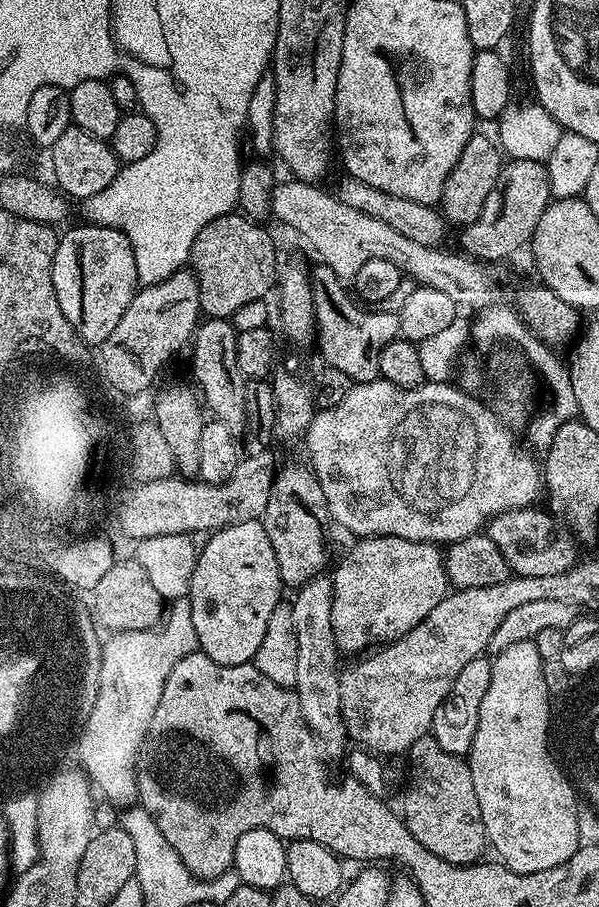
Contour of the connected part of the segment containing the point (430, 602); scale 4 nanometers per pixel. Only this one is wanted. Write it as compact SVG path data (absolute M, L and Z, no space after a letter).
M365 536L355 541L352 552L348 552L340 560L336 572L332 577L332 605L330 606L330 622L334 626L334 638L336 639L336 647L341 653L356 652L352 654L360 654L365 650L375 649L377 646L383 646L402 638L410 630L414 630L414 626L418 626L418 622L422 622L426 618L426 614L430 614L430 610L434 610L434 606L438 606L438 602L442 602L442 598L447 596L450 591L448 582L448 571L444 565L444 552L437 545L427 540L407 540L406 538L398 538L397 536Z

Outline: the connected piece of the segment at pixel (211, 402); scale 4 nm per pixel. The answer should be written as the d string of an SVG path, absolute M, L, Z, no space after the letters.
M208 318L197 327L191 341L192 376L195 387L207 411L237 436L243 437L244 427L250 424L248 384L236 361L236 327L228 318Z

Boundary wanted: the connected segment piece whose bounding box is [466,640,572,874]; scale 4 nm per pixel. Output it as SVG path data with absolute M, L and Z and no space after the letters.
M535 640L514 642L514 646L506 646L506 650L495 653L490 670L490 687L482 698L482 710L478 710L478 730L466 757L470 778L474 778L474 794L478 794L478 810L482 810L482 822L486 826L491 851L496 851L503 864L518 874L538 874L538 870L562 866L562 862L572 857L570 850L564 848L534 848L534 838L526 838L526 772L536 772L536 766L542 766L543 730L549 723L550 715L550 693L544 677L545 663L538 654Z

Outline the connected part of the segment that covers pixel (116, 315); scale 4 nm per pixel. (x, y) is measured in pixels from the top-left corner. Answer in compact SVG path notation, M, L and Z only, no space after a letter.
M80 222L77 228L70 229L65 236L63 233L57 239L52 277L58 306L62 306L62 314L66 314L70 326L85 345L99 346L106 338L110 338L114 326L118 326L122 314L126 314L126 306L130 306L138 291L134 250L130 246L130 238L126 238L126 234L117 228Z

